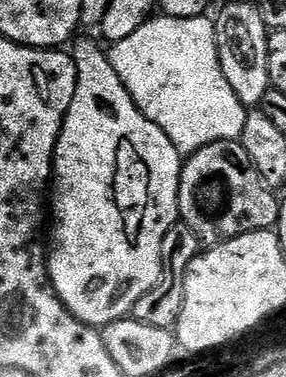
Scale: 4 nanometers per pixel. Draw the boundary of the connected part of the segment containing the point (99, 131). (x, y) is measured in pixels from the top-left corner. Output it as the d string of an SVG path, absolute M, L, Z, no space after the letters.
M75 38L72 43L72 54L76 65L76 93L72 97L72 105L68 105L68 113L64 117L64 125L60 129L60 137L56 141L54 150L54 174L52 176L52 227L54 223L54 244L48 247L48 262L50 264L50 280L54 286L54 292L60 297L60 301L82 323L90 327L105 329L116 321L127 318L133 312L136 301L144 297L160 281L162 276L162 246L164 237L179 222L178 202L180 201L180 177L182 176L182 164L184 157L168 141L164 129L160 129L132 101L128 89L124 89L124 81L116 77L116 69L112 69L107 48L97 38Z

